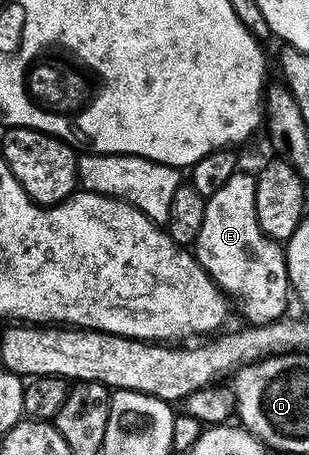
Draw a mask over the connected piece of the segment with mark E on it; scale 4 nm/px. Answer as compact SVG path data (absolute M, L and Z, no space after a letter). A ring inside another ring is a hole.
M238 170L220 190L211 194L205 201L205 213L203 214L203 227L199 230L199 238L195 245L197 261L203 266L203 270L217 283L218 288L226 293L235 295L241 299L241 312L249 319L253 326L264 326L280 321L285 312L285 307L291 300L291 285L289 283L289 268L285 264L285 249L276 240L265 236L257 221L255 214L255 186L256 175L248 176L245 170Z

